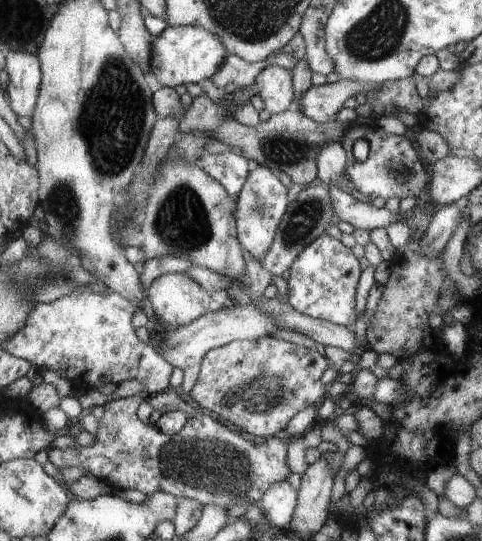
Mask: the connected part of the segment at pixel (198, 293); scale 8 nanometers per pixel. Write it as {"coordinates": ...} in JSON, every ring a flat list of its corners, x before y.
{"coordinates":[[167,273,148,288,151,307,162,321,172,327,187,326,209,313,209,293,188,274]]}

